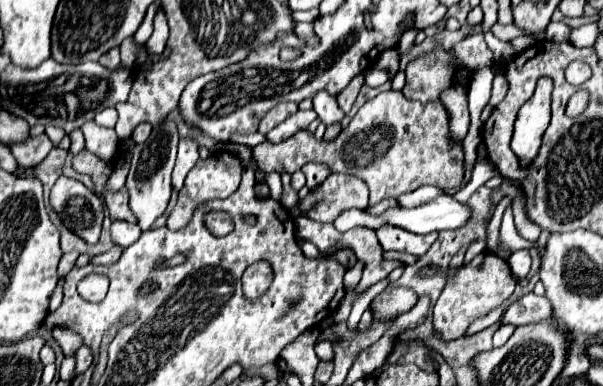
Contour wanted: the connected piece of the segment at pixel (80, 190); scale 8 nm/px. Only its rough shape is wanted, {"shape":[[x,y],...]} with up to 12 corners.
{"shape":[[59,176],[51,206],[67,230],[97,244],[101,200],[79,180]]}

